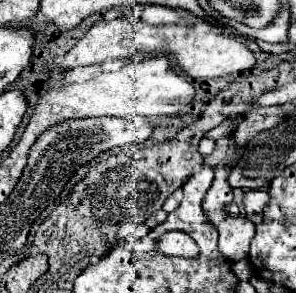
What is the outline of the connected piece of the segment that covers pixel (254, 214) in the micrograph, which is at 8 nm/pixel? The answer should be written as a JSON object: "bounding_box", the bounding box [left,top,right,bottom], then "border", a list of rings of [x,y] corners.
{"bounding_box":[243,189,269,225],"border":[[[263,189],[247,191],[245,197],[243,197],[245,215],[247,215],[255,225],[263,221],[263,209],[265,209],[265,205],[267,205],[267,199],[269,199],[269,193],[263,191]]]}

